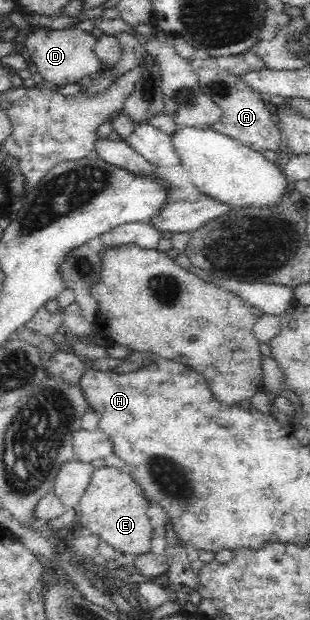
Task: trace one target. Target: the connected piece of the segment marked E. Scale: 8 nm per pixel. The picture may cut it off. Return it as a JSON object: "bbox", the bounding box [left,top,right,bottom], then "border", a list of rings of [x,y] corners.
{"bbox":[76,467,153,554],"border":[[[121,467],[95,468],[90,484],[78,503],[76,525],[96,535],[101,542],[107,542],[116,554],[145,554],[150,551],[153,528],[147,517],[149,504],[130,477],[127,469]]]}

